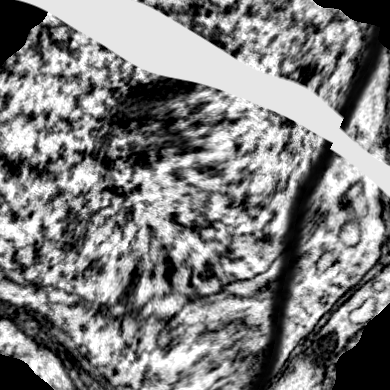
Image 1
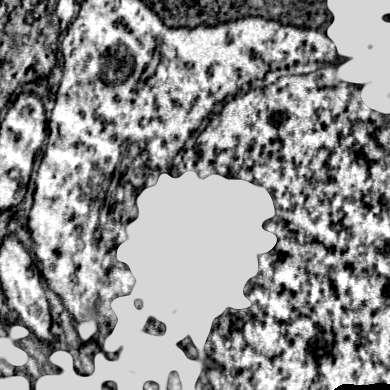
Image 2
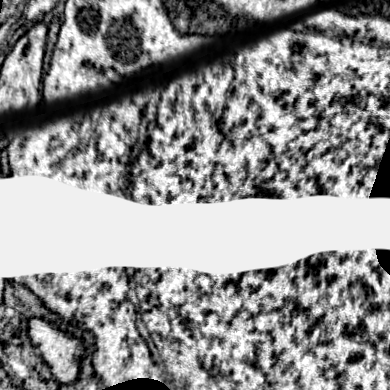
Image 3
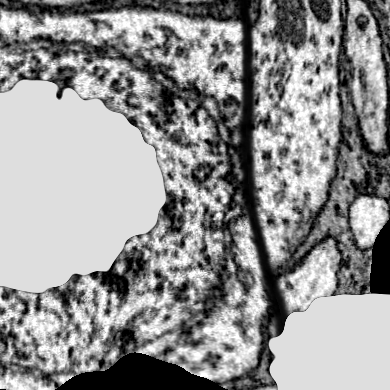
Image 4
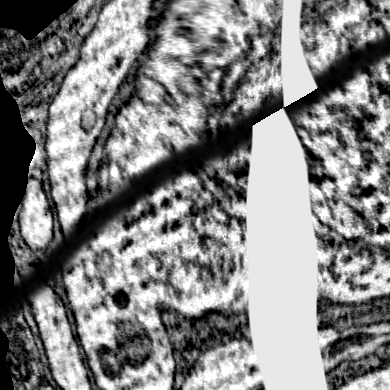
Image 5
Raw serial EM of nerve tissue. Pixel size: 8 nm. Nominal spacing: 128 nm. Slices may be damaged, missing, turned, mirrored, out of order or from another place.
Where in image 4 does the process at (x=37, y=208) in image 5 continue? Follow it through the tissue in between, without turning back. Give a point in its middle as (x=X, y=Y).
(x=368, y=214)

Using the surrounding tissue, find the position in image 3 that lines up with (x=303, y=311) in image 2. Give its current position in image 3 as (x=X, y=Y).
(x=263, y=331)

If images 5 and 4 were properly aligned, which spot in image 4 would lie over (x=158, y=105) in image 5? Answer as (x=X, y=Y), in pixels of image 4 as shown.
(x=253, y=270)

